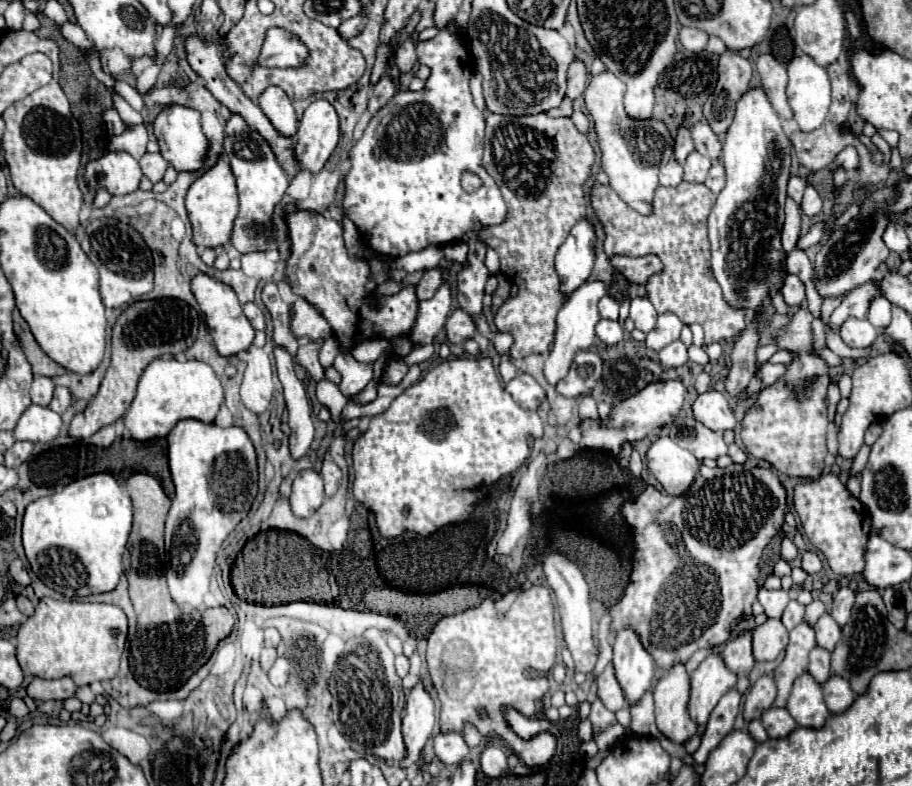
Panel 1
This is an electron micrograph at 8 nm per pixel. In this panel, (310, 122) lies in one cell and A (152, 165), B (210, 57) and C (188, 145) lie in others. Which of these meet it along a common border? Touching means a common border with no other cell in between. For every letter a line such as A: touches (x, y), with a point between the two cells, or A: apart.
A: apart
B: touches (294, 155)
C: apart

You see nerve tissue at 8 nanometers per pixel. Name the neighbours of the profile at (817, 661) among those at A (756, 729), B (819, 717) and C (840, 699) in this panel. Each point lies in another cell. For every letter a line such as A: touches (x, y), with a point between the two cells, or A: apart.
A: apart
B: touches (814, 679)
C: touches (826, 679)

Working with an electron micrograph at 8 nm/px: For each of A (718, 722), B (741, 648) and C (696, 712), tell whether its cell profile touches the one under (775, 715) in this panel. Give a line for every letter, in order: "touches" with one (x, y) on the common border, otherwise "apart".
A: apart
B: apart
C: apart

